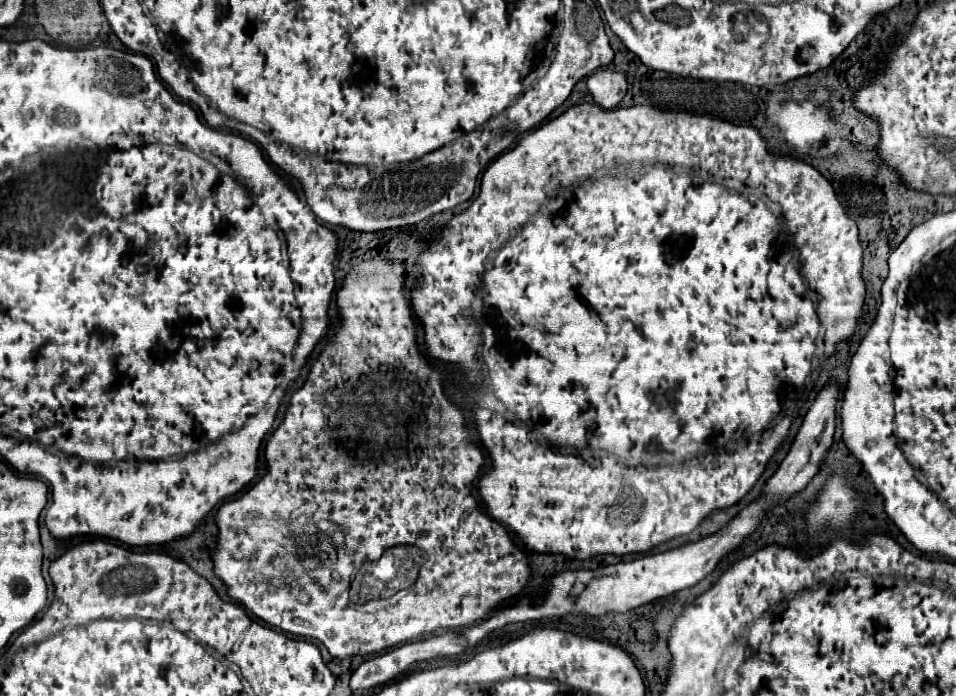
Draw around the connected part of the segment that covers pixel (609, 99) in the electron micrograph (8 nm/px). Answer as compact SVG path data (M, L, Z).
M600 70L592 74L586 82L588 92L592 94L594 104L600 108L616 108L626 94L626 76L612 70Z

